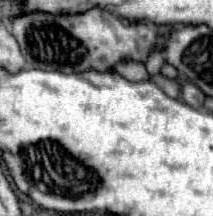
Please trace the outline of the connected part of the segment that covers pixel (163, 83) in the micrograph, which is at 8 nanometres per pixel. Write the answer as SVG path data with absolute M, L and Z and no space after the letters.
M161 74L151 76L151 80L153 80L167 96L171 96L171 98L181 98L181 84L179 84L177 80L169 80L169 78L161 76Z

